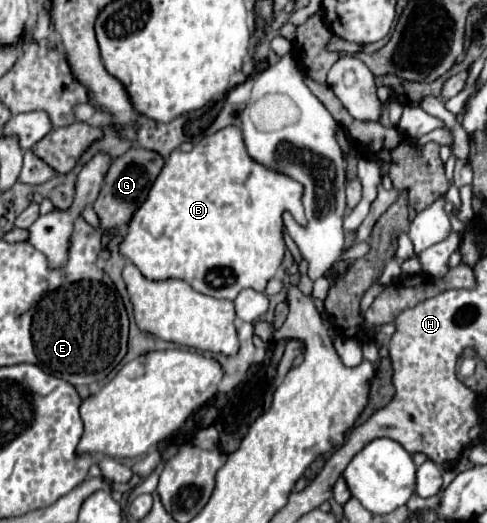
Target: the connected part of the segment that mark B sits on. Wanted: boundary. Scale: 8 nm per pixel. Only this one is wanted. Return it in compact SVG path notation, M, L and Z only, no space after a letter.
M229 125L203 137L189 153L181 149L171 153L145 203L129 223L121 253L133 261L147 279L183 279L195 291L217 299L233 301L245 287L265 291L269 279L279 273L287 251L283 241L283 213L291 213L299 225L305 225L301 193L303 189L297 181L283 173L273 173L273 169L265 169L265 165L253 161L245 149L241 129Z

